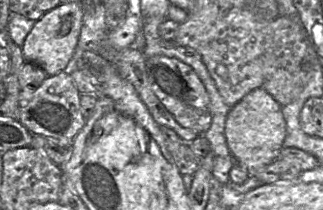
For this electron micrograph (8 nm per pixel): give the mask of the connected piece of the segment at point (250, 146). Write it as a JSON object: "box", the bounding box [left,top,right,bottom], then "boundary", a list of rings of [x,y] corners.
{"box":[225,88,286,173],"boundary":[[[263,88],[244,96],[229,113],[225,124],[227,144],[235,163],[255,173],[273,163],[280,155],[286,137],[282,106]]]}

